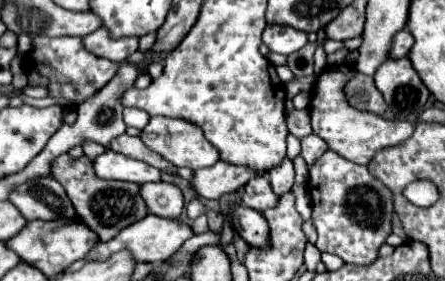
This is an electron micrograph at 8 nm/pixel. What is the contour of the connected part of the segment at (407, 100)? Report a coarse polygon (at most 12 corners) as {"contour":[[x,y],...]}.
{"contour":[[409,57],[387,59],[375,85],[397,117],[419,111],[429,89]]}

